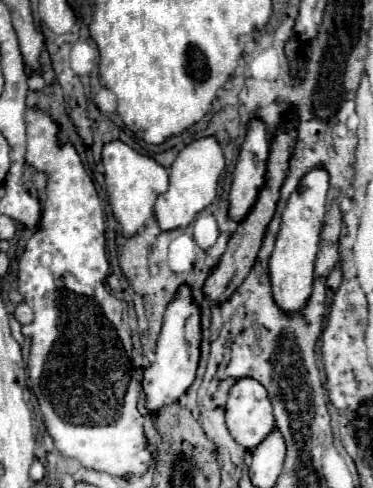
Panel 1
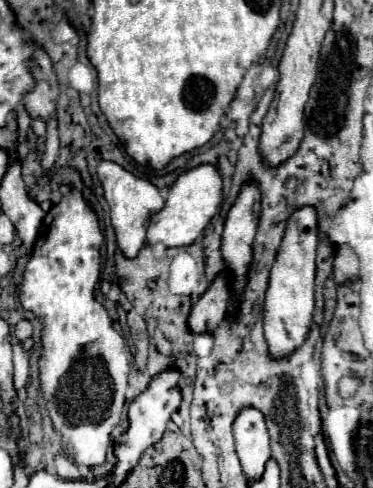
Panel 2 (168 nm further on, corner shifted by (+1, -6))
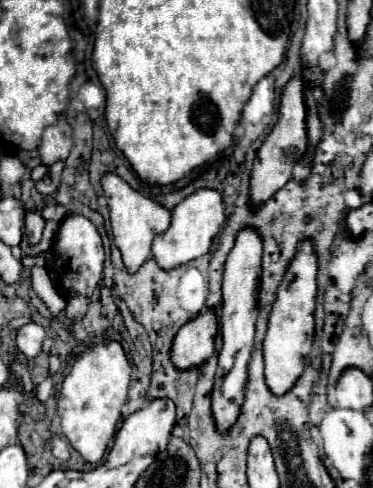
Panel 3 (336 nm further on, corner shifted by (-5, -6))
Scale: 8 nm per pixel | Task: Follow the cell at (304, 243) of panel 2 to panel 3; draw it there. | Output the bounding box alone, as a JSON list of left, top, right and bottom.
[264,240,318,396]

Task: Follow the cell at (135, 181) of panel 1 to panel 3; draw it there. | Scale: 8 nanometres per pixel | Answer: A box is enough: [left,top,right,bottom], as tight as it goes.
[102,172,170,274]

